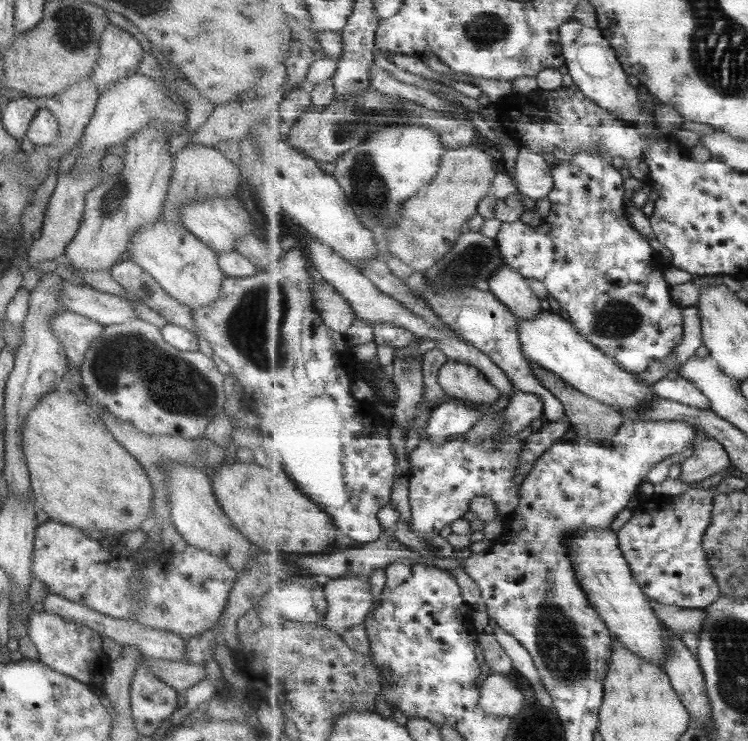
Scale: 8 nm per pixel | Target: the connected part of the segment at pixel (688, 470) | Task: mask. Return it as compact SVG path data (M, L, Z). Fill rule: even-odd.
M706 437L693 445L693 451L682 462L680 480L697 485L730 466L732 460L725 447L718 440Z

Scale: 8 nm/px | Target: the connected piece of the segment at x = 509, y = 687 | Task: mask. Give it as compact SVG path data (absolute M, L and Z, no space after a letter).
M495 673L483 682L481 706L495 716L517 716L525 706L525 694L517 680L506 674Z

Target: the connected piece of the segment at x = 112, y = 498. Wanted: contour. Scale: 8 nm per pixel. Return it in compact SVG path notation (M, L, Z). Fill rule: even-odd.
M64 389L49 392L43 395L43 398L39 399L39 402L33 406L33 410L27 413L25 421L21 423L21 435L22 449L30 476L32 497L39 503L41 510L47 514L48 520L57 521L84 532L91 529L97 529L101 532L107 532L107 530L111 530L111 532L123 532L124 537L128 532L133 532L134 530L142 528L142 524L144 520L146 520L146 514L148 514L150 508L152 508L153 490L151 484L149 483L143 467L115 440L115 438L113 438L113 435L107 431L98 413L93 410L89 404L80 401L75 394Z

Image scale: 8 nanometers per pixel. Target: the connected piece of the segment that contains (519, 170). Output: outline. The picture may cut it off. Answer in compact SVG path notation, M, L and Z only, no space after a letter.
M520 145L514 174L518 190L532 200L548 198L554 189L550 160Z

